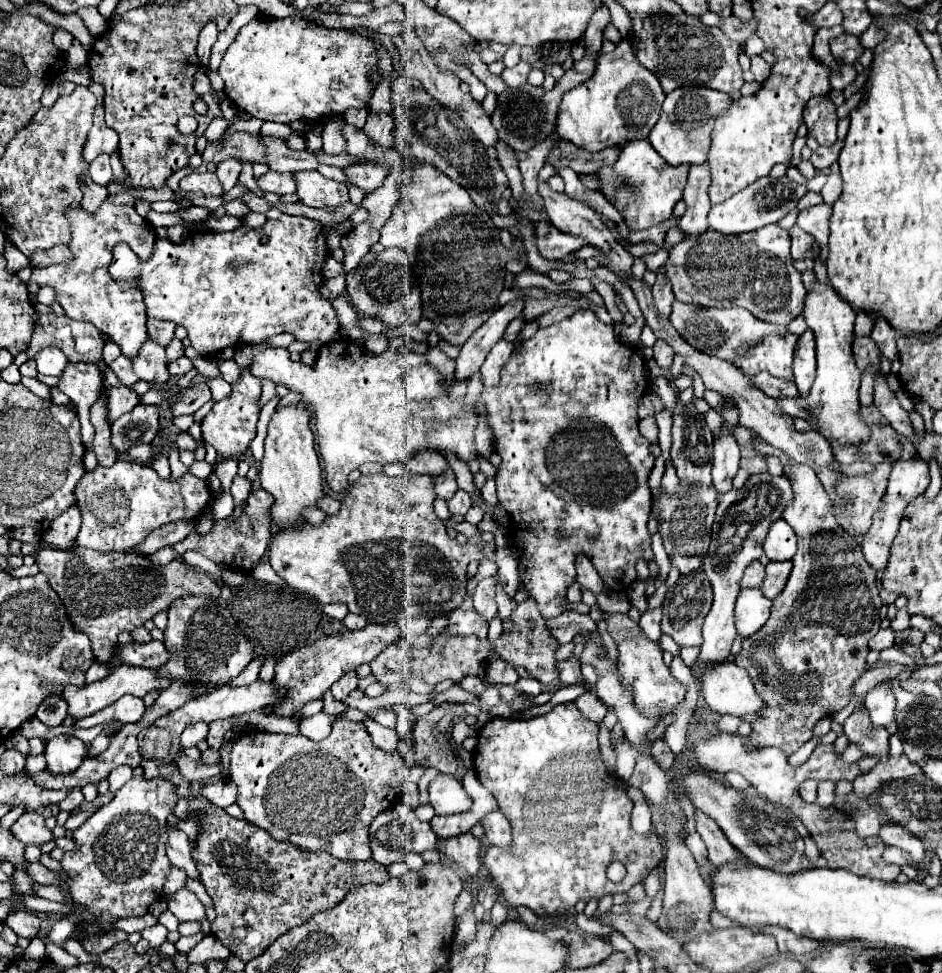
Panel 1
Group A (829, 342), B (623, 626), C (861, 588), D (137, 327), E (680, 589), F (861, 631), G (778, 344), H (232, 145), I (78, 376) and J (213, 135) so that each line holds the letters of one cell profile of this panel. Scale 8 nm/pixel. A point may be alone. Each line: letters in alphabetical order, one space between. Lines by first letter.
A
B
C F
D
E
G
H
I
J

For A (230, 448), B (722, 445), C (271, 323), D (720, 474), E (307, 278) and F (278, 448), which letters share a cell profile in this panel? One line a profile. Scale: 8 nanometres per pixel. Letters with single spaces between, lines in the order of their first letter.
A
B D
C E
F

